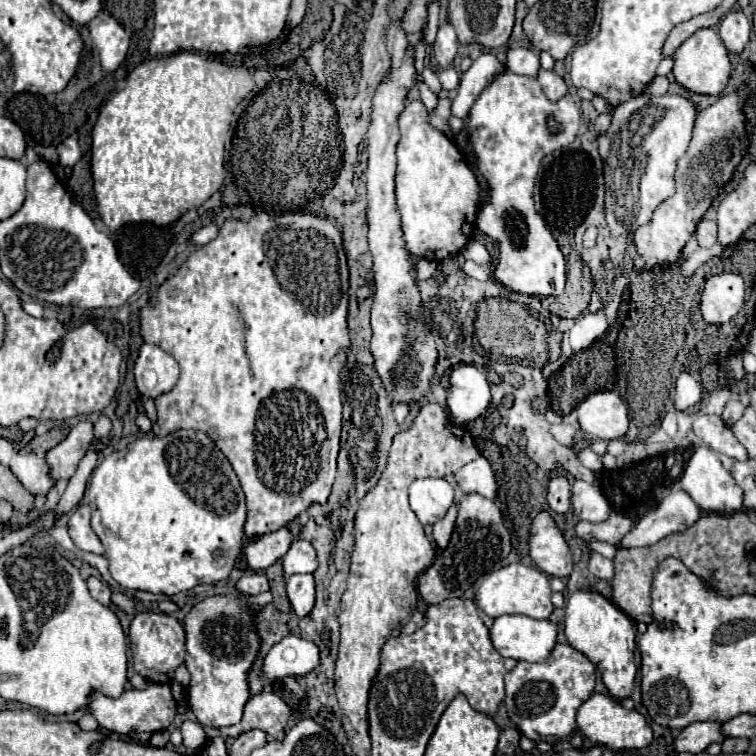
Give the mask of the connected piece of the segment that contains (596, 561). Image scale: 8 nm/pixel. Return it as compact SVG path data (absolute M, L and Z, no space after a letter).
M591 552L589 556L589 570L599 578L599 580L605 580L605 582L611 582L613 576L615 576L615 568L613 568L613 562L603 558L601 554L597 552Z

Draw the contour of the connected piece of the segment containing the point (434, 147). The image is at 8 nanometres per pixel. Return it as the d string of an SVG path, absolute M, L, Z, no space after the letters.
M415 100L405 106L399 116L399 132L401 140L397 146L397 176L395 176L395 194L397 194L397 210L401 212L401 228L407 250L419 258L441 262L443 258L457 254L471 238L477 216L479 202L479 184L473 170L467 166L455 144L435 128L427 124L427 110L423 102Z

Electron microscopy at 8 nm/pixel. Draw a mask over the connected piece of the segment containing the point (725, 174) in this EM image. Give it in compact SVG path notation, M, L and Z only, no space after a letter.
M733 92L729 96L719 96L719 100L713 106L699 112L693 128L693 140L687 152L683 154L683 158L679 158L677 162L675 194L655 210L653 220L647 226L641 226L634 234L636 251L647 262L645 268L673 264L679 260L685 242L695 232L695 222L703 218L713 198L719 194L719 188L729 182L733 170L737 168L741 156L747 150L741 102L743 102L743 92Z

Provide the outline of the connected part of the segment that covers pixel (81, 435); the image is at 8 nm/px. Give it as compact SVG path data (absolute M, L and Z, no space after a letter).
M81 420L77 426L73 426L69 436L45 454L47 462L51 464L51 476L55 480L69 480L75 474L77 464L85 456L93 438L93 422Z

